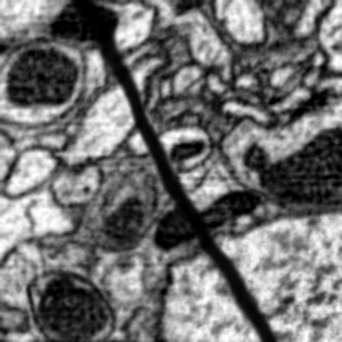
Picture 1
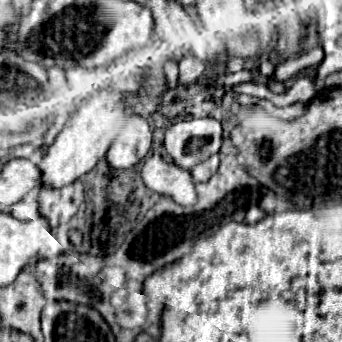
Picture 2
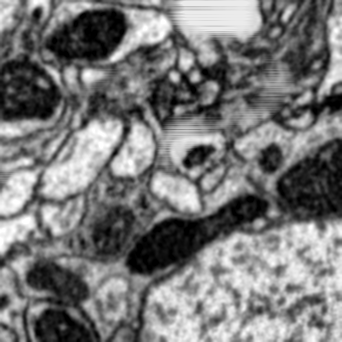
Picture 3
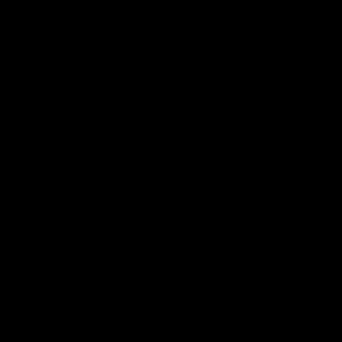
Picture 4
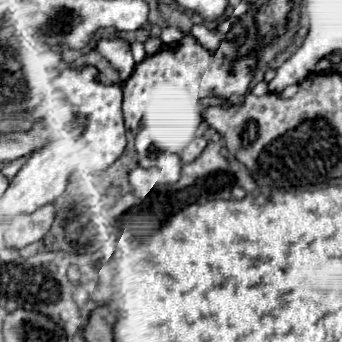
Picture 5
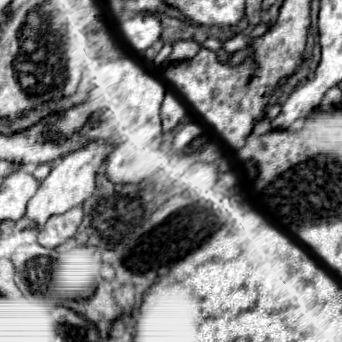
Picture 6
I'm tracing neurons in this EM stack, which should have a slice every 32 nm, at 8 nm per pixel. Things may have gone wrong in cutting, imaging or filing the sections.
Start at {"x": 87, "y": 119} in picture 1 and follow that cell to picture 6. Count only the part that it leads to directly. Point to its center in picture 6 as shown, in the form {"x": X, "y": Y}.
{"x": 73, "y": 181}

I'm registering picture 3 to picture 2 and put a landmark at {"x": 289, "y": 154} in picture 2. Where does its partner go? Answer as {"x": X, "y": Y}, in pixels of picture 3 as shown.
{"x": 295, "y": 163}

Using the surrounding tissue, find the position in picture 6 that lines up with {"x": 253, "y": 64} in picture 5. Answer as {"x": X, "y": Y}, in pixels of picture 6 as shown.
{"x": 258, "y": 99}

